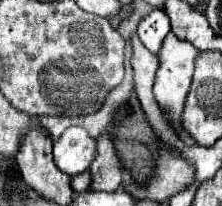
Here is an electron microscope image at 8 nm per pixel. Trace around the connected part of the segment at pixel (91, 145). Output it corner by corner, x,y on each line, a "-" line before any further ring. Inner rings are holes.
71,126
53,142
53,156
57,168
69,176
87,172
95,158
95,140
83,128

